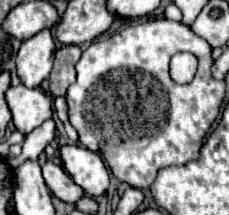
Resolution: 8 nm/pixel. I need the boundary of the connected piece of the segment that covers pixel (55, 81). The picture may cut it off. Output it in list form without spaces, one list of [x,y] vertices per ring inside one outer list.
[[[61,47],[55,53],[55,65],[49,77],[49,93],[53,97],[65,95],[67,87],[75,81],[75,63],[81,57],[79,47]]]

